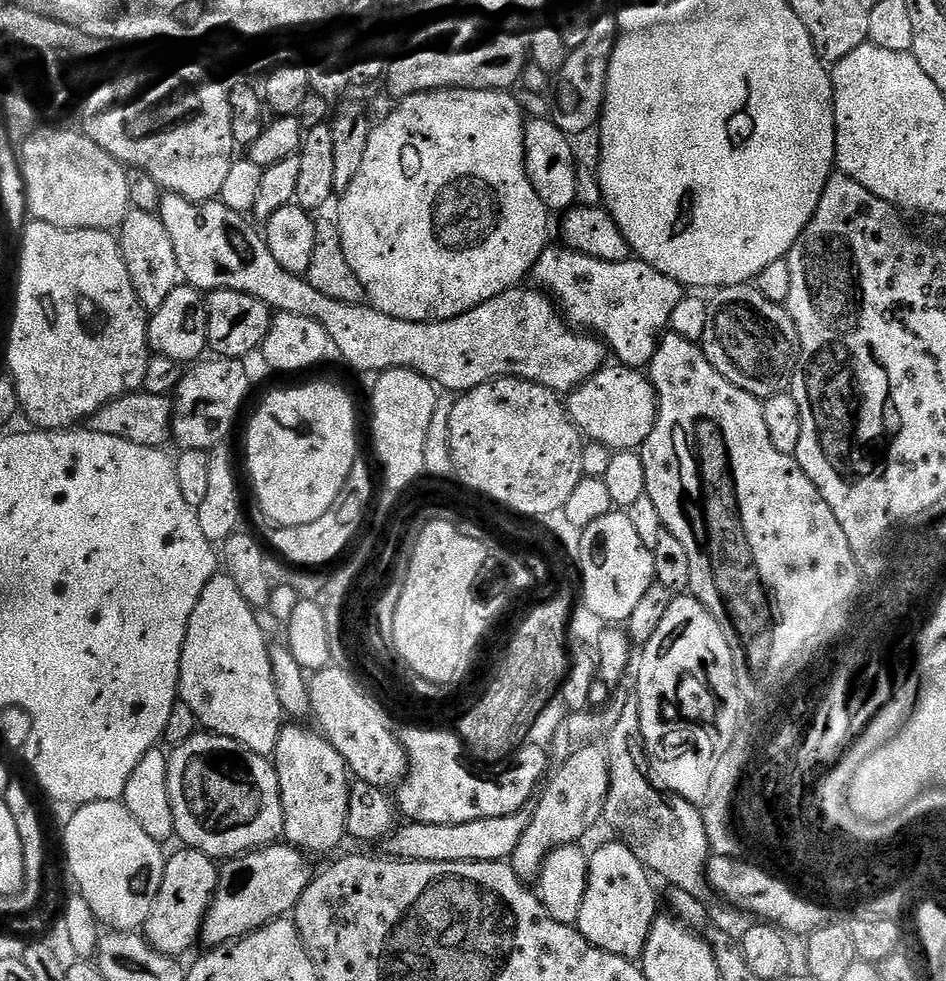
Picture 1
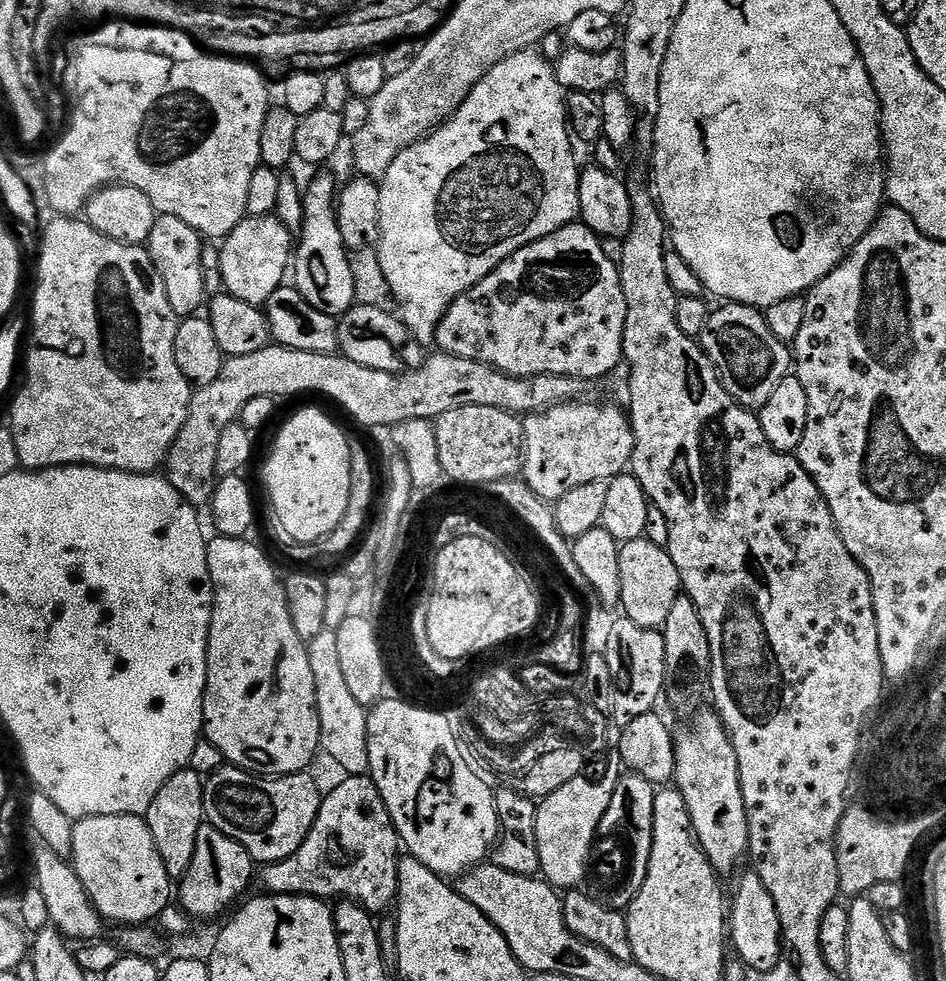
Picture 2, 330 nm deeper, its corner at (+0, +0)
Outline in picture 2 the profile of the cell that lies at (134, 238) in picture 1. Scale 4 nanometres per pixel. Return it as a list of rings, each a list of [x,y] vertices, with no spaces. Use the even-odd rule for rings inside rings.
[[[157,215],[154,230],[150,230],[146,247],[158,270],[158,278],[162,278],[162,286],[166,286],[166,298],[170,298],[170,306],[174,306],[177,318],[197,315],[205,307],[202,272],[205,245],[200,233],[194,230],[194,226],[186,226],[182,218]]]

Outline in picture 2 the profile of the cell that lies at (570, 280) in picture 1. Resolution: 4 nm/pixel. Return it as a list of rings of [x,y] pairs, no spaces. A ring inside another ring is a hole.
[[[577,222],[518,250],[448,307],[436,327],[435,347],[451,356],[488,364],[505,376],[554,374],[581,382],[610,375],[624,359],[626,294],[622,294],[620,269],[606,258],[600,239]]]

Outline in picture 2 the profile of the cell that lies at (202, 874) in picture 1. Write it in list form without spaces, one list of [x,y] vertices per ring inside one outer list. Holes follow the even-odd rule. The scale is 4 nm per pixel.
[[[201,824],[198,842],[194,846],[194,862],[190,862],[190,870],[186,870],[183,880],[178,884],[179,907],[197,921],[212,920],[215,916],[222,915],[247,890],[248,883],[252,880],[252,868],[254,869],[252,856],[241,844],[222,834],[222,830],[218,830],[213,824]]]

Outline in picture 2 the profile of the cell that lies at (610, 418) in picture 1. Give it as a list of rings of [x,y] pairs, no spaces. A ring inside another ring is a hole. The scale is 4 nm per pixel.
[[[557,402],[543,412],[533,412],[530,416],[523,417],[524,426],[524,451],[522,453],[522,479],[524,483],[534,490],[544,500],[555,502],[562,498],[562,494],[567,494],[570,490],[575,490],[578,486],[586,486],[586,482],[598,482],[599,480],[610,481],[615,476],[621,475],[631,465],[632,455],[634,454],[634,434],[632,433],[631,419],[623,411],[619,412],[616,408],[611,408],[608,404],[572,404],[576,402]]]

